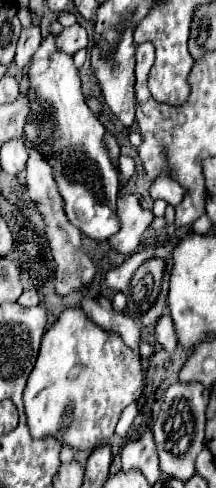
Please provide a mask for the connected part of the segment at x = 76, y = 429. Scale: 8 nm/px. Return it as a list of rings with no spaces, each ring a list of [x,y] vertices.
[[[80,307],[64,309],[56,323],[44,333],[36,365],[24,389],[24,409],[30,435],[56,437],[58,441],[92,451],[114,435],[122,409],[134,403],[144,387],[138,357],[124,341],[92,323]]]

